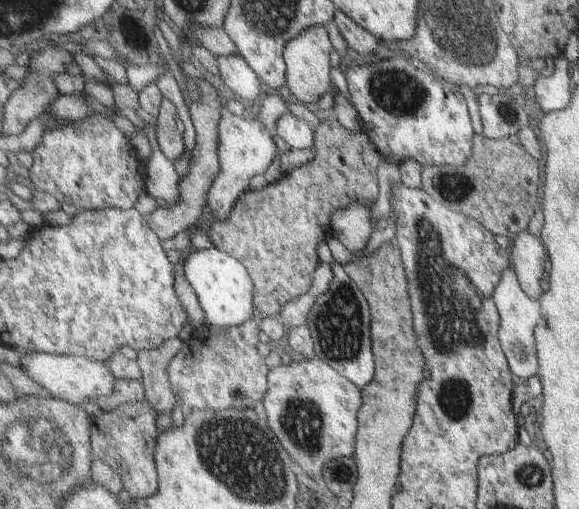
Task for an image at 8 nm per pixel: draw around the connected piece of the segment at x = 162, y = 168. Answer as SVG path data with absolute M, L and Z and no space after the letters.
M154 139L151 145L153 154L147 162L147 193L169 203L178 202L180 200L178 185L181 177L175 170L174 163L161 151L159 142Z

